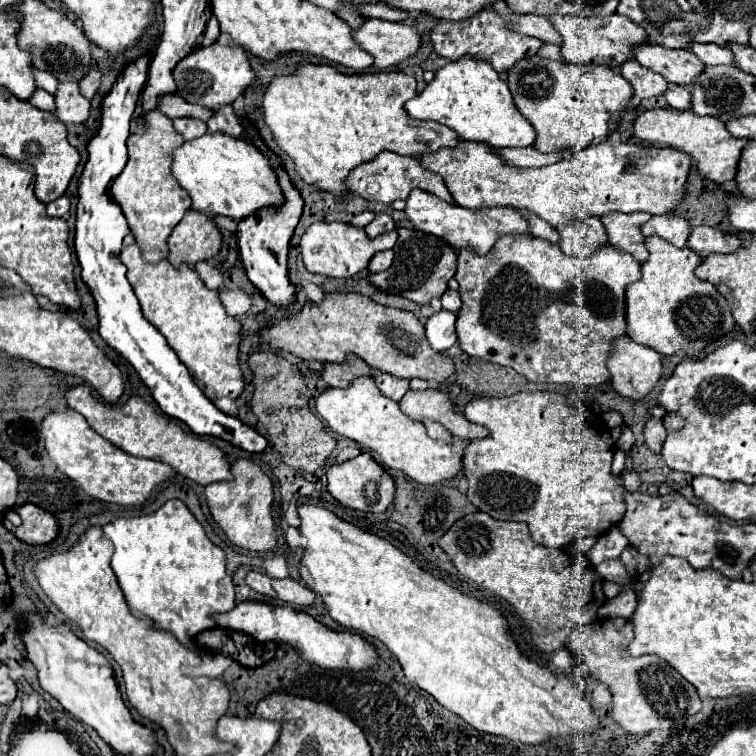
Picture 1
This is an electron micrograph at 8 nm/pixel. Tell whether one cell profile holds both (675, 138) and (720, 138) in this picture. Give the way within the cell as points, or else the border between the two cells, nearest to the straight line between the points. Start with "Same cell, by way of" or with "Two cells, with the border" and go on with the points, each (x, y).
Same cell, by way of (697, 138)

